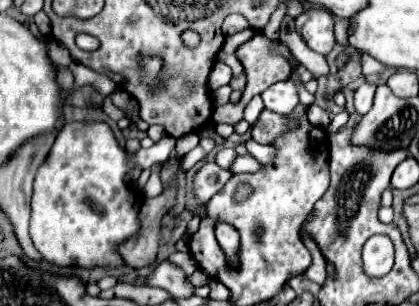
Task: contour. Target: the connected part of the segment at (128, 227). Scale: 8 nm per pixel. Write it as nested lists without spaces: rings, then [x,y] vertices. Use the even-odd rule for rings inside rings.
[[[66,123],[62,131],[58,133],[50,155],[46,161],[38,167],[36,179],[34,179],[34,193],[32,193],[32,219],[30,219],[30,237],[34,241],[34,247],[40,251],[40,255],[60,267],[68,265],[80,265],[80,267],[120,267],[124,265],[120,255],[116,253],[116,245],[140,231],[138,211],[142,205],[142,197],[136,193],[128,193],[128,185],[124,183],[124,175],[134,167],[140,165],[142,169],[152,169],[158,163],[164,163],[172,149],[176,145],[176,139],[164,137],[158,143],[154,143],[150,149],[140,149],[136,155],[130,155],[122,151],[114,139],[114,133],[106,123]]]

